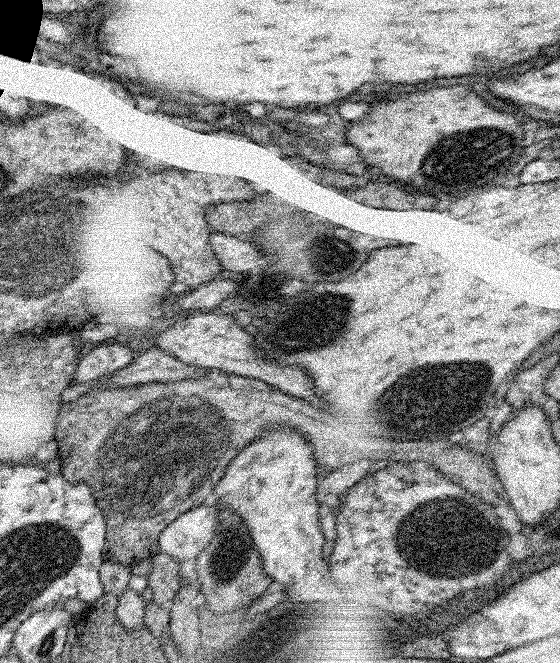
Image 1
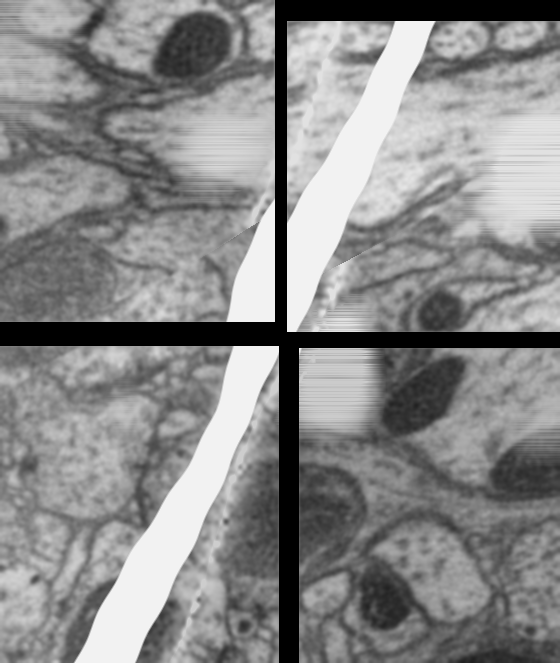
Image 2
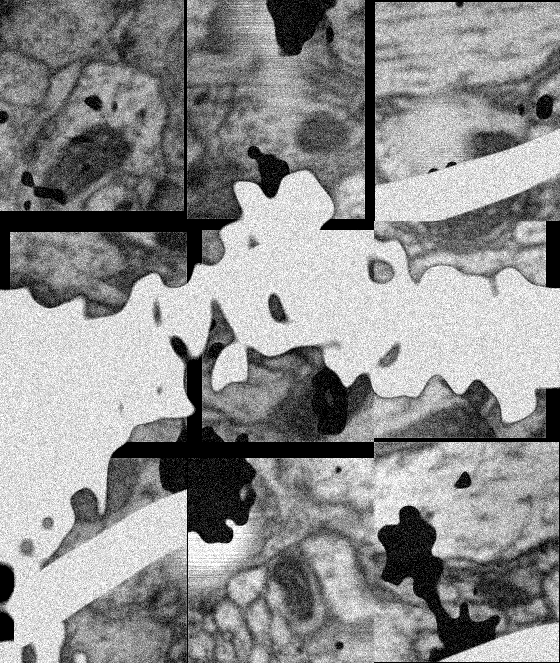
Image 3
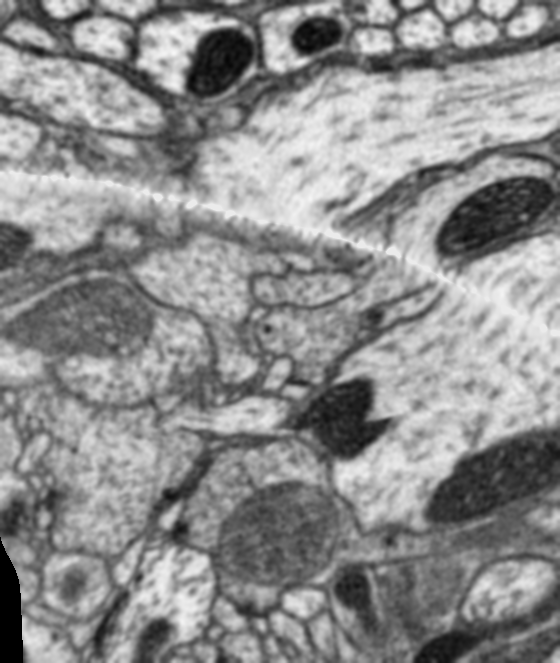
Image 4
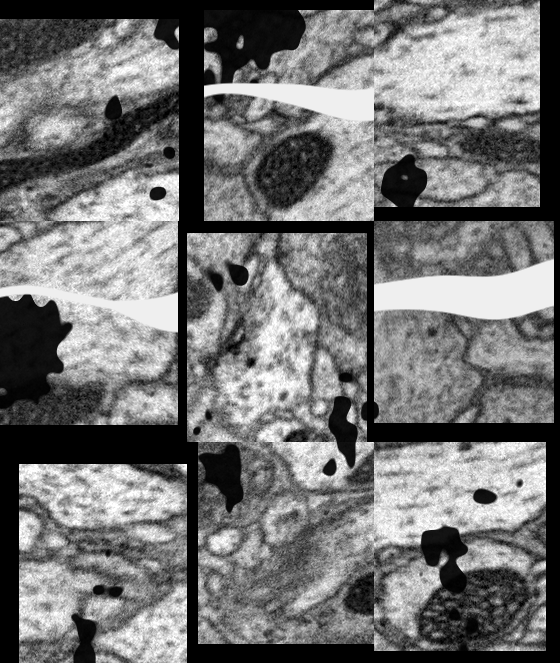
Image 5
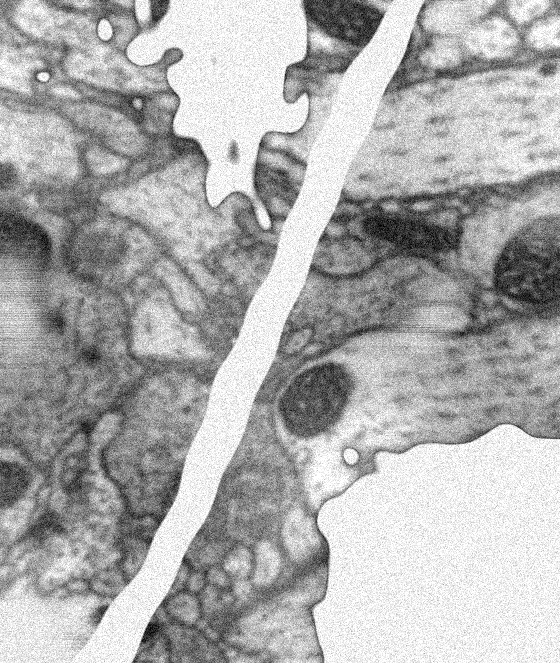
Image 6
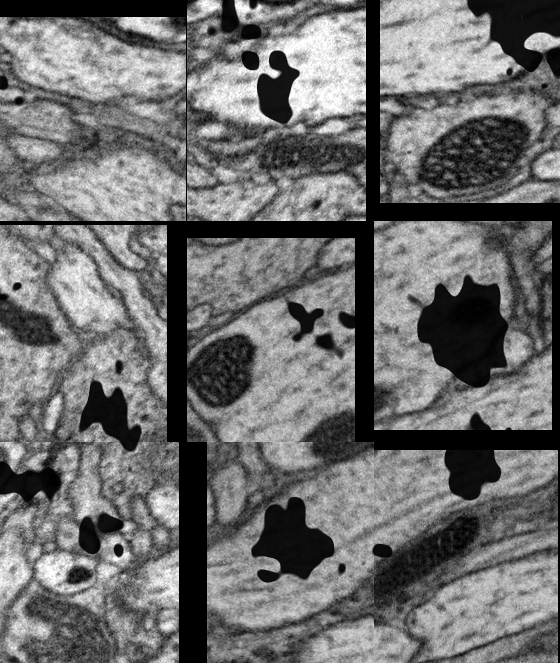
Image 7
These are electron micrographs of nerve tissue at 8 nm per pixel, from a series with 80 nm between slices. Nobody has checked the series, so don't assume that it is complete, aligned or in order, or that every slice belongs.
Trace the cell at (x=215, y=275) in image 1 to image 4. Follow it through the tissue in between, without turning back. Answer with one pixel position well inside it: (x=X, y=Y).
(x=216, y=281)

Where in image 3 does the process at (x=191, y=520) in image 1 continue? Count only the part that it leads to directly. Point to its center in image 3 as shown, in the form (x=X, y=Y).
(x=250, y=584)

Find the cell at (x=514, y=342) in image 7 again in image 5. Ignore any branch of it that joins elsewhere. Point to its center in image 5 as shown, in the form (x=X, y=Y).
(x=162, y=403)

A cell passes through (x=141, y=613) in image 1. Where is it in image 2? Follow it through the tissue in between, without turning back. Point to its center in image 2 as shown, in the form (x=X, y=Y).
(x=259, y=653)

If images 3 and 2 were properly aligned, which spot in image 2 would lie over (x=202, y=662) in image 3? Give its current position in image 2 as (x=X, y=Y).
(x=253, y=662)

